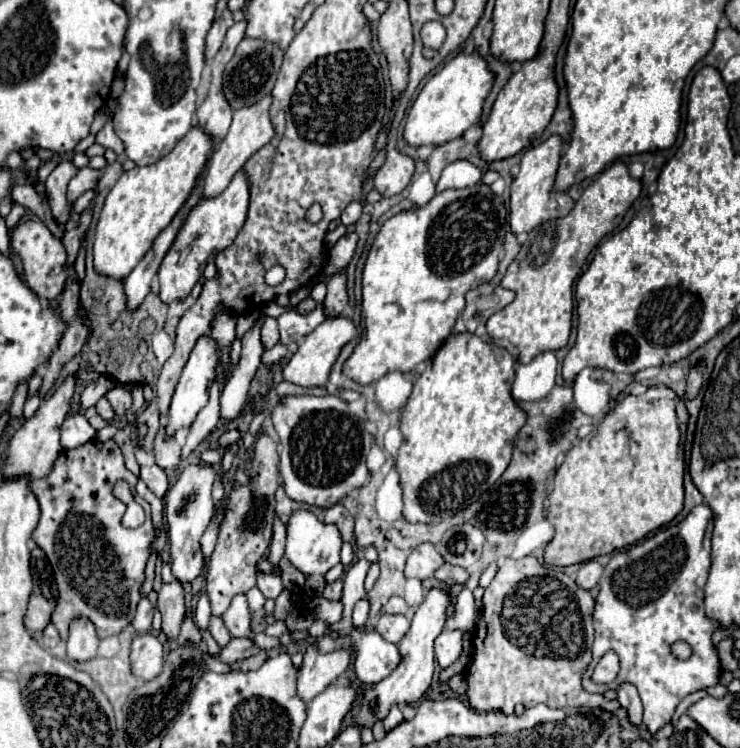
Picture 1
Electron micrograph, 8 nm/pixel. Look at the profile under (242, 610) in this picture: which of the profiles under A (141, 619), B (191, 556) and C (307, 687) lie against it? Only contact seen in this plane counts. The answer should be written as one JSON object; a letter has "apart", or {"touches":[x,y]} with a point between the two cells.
{"A":"apart","B":"apart","C":"apart"}

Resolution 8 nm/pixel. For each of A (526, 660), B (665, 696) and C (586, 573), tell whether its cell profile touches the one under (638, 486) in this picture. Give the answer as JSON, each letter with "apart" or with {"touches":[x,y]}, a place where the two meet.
{"A":{"touches":[556,566]},"B":{"touches":[636,543]},"C":{"touches":[586,561]}}

